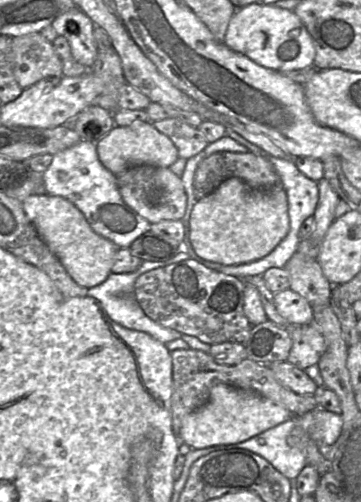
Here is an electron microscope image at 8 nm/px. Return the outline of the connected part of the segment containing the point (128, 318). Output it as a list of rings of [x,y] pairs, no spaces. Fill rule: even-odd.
[[[110,273],[101,284],[89,288],[86,296],[97,299],[109,318],[125,328],[145,332],[163,344],[182,338],[179,331],[163,327],[145,314],[134,296],[138,277]]]

